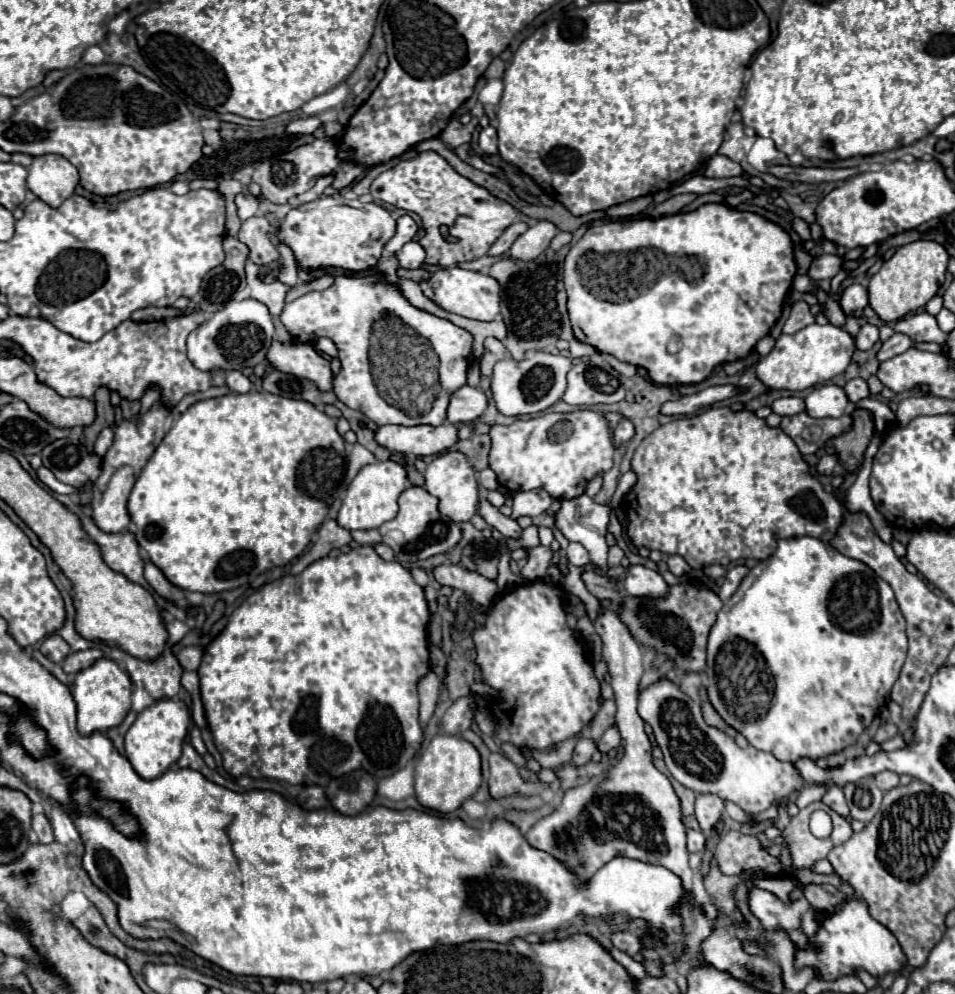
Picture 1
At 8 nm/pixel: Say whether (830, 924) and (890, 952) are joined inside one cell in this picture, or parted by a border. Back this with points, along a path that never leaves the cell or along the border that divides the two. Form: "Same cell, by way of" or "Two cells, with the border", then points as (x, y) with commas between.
Same cell, by way of (855, 929)

